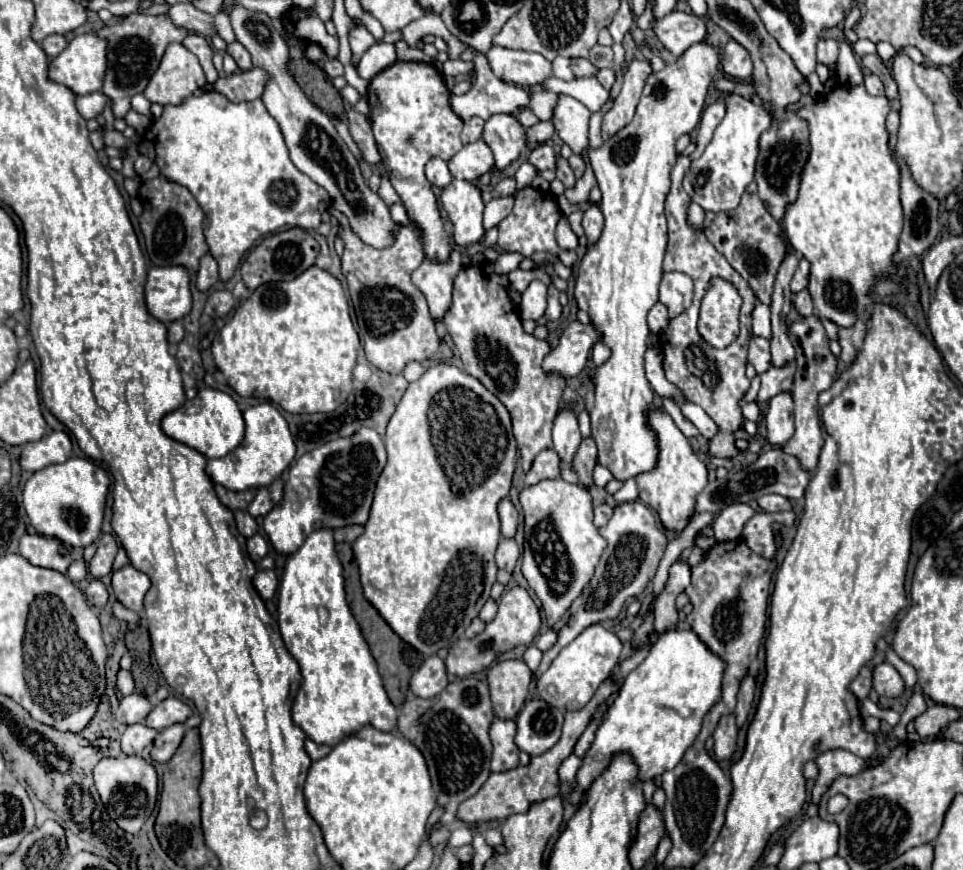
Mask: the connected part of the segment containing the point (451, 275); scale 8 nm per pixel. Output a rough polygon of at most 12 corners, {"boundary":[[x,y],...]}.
{"boundary":[[459,250],[447,262],[425,262],[411,274],[425,294],[433,320],[451,306],[461,270]]}

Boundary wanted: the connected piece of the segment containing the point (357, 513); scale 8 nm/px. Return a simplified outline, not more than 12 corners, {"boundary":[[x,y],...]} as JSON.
{"boundary":[[371,428],[303,454],[263,528],[281,554],[365,524],[387,462]]}

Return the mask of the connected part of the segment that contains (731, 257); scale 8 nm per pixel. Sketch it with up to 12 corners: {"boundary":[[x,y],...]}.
{"boundary":[[751,182],[735,210],[705,212],[717,252],[771,302],[789,244]]}

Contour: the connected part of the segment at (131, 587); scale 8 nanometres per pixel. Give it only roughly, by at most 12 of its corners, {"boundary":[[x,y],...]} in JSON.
{"boundary":[[131,564],[113,572],[115,598],[143,612],[149,576]]}

